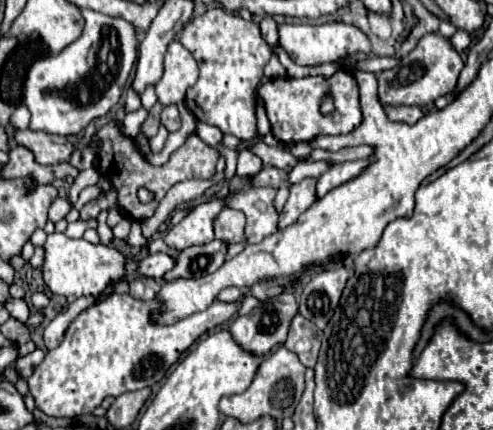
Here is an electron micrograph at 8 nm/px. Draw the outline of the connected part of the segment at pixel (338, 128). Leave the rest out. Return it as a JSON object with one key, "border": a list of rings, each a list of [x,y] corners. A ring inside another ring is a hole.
{"border":[[[338,71],[330,79],[322,79],[322,77],[304,77],[304,79],[276,77],[276,79],[266,79],[260,85],[258,95],[264,99],[264,107],[266,107],[270,125],[272,125],[272,135],[284,145],[294,145],[294,143],[302,143],[302,141],[308,143],[318,135],[346,135],[352,129],[356,129],[362,121],[356,77],[348,71]],[[328,91],[334,97],[336,111],[334,111],[334,115],[324,117],[320,113],[320,99]]]}

